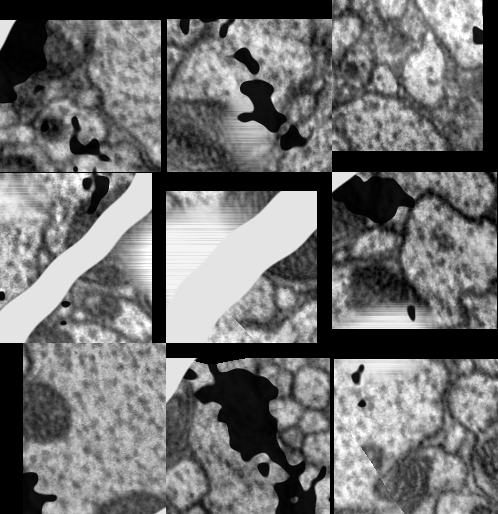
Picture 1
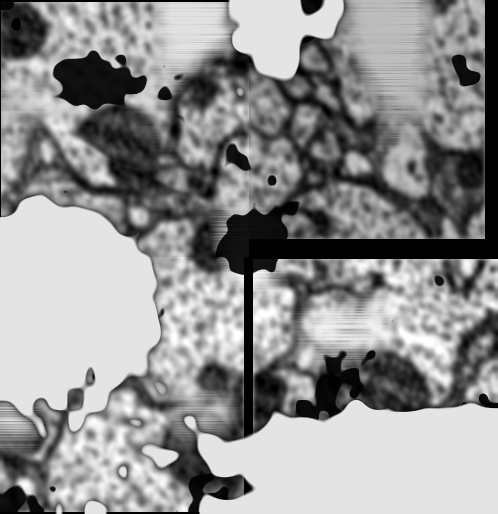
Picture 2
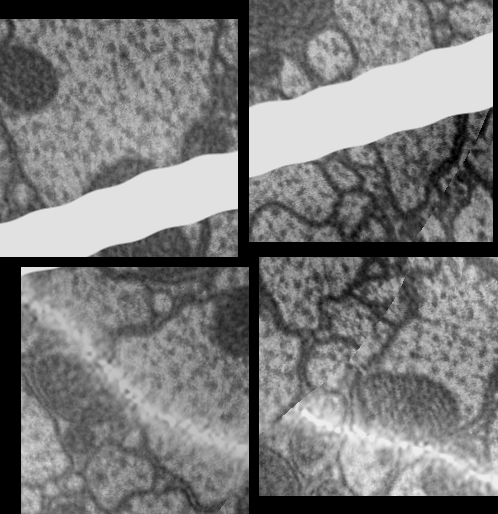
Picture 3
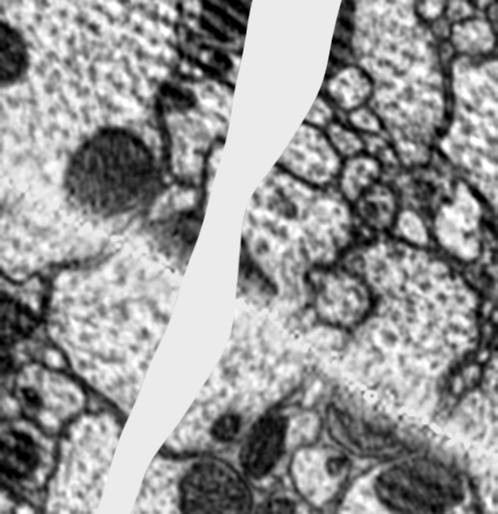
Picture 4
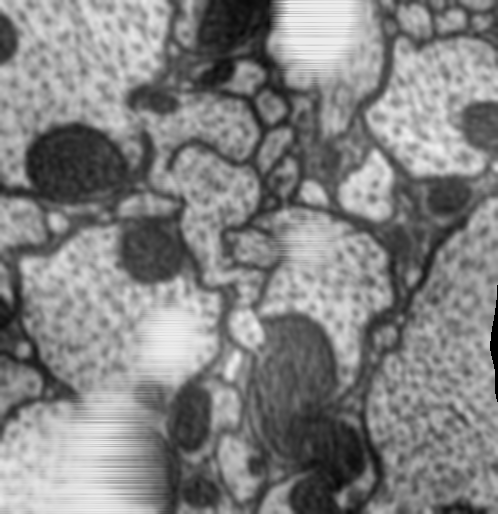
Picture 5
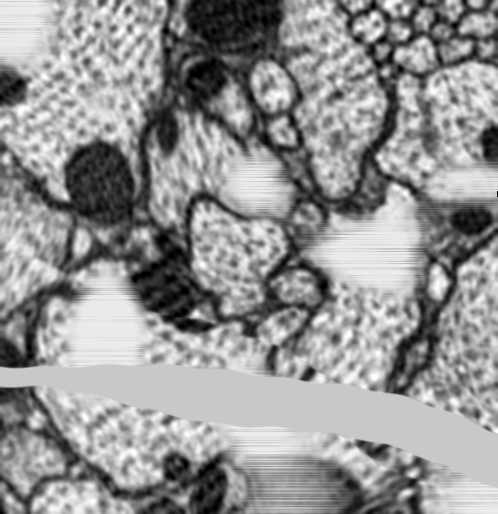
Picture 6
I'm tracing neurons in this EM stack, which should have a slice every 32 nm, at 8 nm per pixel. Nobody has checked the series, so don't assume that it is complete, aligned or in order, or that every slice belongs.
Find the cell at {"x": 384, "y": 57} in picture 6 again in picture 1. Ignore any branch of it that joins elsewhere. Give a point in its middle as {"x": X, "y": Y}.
{"x": 294, "y": 437}

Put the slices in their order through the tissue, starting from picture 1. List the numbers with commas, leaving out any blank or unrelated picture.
1, 4, 5, 3, 2, 6

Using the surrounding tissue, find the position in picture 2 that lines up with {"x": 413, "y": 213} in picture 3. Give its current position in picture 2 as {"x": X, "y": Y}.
{"x": 366, "y": 119}

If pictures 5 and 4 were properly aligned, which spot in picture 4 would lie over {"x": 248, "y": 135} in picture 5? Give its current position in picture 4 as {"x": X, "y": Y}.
{"x": 325, "y": 160}

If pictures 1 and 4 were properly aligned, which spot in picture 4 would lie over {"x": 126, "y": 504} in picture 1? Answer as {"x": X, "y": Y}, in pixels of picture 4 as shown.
{"x": 97, "y": 145}

